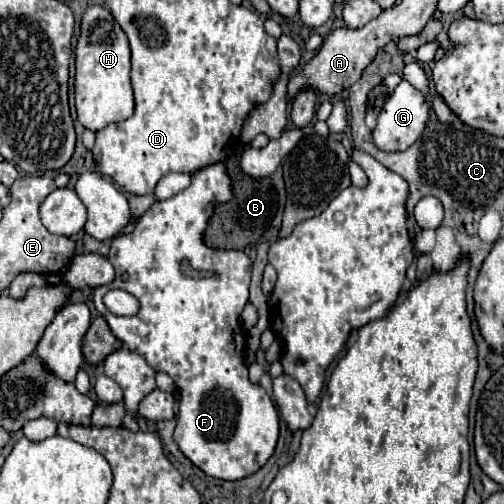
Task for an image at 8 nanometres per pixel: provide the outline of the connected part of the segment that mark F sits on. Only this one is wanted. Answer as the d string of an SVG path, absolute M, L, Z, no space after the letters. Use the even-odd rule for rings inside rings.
M222 162L218 164L212 164L212 166L206 166L202 170L198 170L194 176L192 176L192 184L190 188L186 188L184 192L168 198L168 200L162 200L162 202L156 202L136 224L136 228L130 232L130 234L122 234L122 236L116 236L114 242L112 242L112 248L110 248L110 254L108 254L108 260L110 264L114 266L116 270L116 280L110 282L108 286L98 286L94 290L94 306L96 310L106 318L110 330L114 332L114 336L126 344L126 348L130 352L136 352L140 356L146 358L146 362L156 370L156 372L164 372L168 374L178 392L180 392L180 402L178 402L178 418L176 418L176 430L174 430L174 442L178 444L178 448L182 450L182 454L192 462L196 464L202 472L206 472L208 476L212 478L220 478L220 480L242 480L246 476L252 476L254 472L258 472L266 462L268 458L274 454L274 448L276 448L276 442L278 442L278 410L272 402L272 398L266 394L266 390L260 386L260 384L252 384L250 378L248 378L248 366L244 362L244 330L240 326L240 312L244 310L244 304L248 302L248 286L250 286L250 268L252 268L252 260L240 252L240 250L210 250L206 248L206 244L202 242L202 234L204 234L215 205L218 202L226 202L232 198L232 188L230 188L230 178L226 174L226 168ZM122 274L128 274L130 278L124 282L120 276ZM112 288L120 288L120 290L126 290L130 292L138 302L140 302L140 310L138 314L130 316L130 318L120 318L120 316L114 316L106 310L106 306L102 304L102 296L112 290Z

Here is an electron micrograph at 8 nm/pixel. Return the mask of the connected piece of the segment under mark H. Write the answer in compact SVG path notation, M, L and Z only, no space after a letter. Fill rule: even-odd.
M88 6L82 24L80 38L76 46L76 112L84 128L98 132L112 122L122 122L134 114L134 96L130 78L131 51L122 28L112 18L110 10L104 6Z

